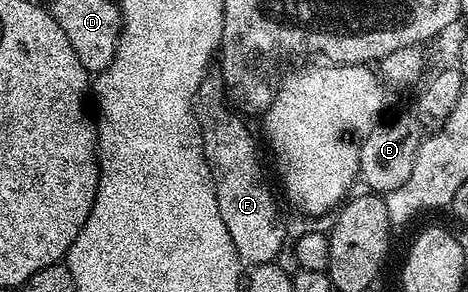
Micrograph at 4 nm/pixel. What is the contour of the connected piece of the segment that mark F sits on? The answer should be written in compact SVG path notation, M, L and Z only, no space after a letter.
M210 68L197 92L197 114L203 139L204 157L208 161L215 187L216 203L236 253L246 264L272 264L287 236L279 219L277 203L261 171L255 141L228 103L228 91L220 68Z

